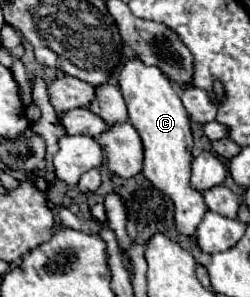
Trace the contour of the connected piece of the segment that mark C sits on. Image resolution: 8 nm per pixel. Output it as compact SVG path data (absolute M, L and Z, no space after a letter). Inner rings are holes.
M139 57L127 61L119 73L119 89L127 103L129 121L137 129L143 141L143 175L175 203L175 225L181 233L193 235L207 207L203 195L189 185L191 175L191 147L193 137L189 129L189 117L181 105L179 93L167 75L153 65L145 65Z

